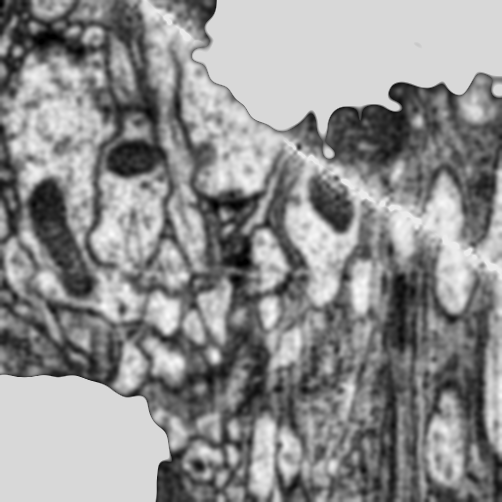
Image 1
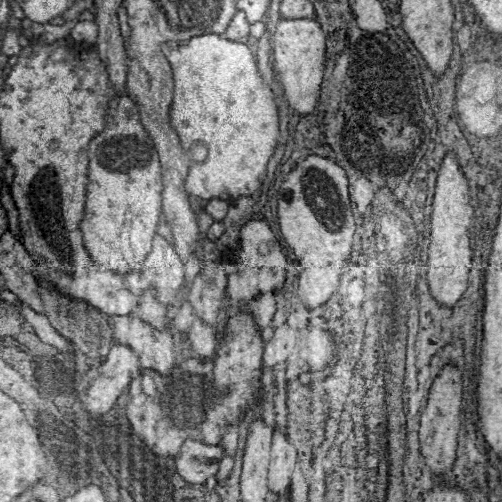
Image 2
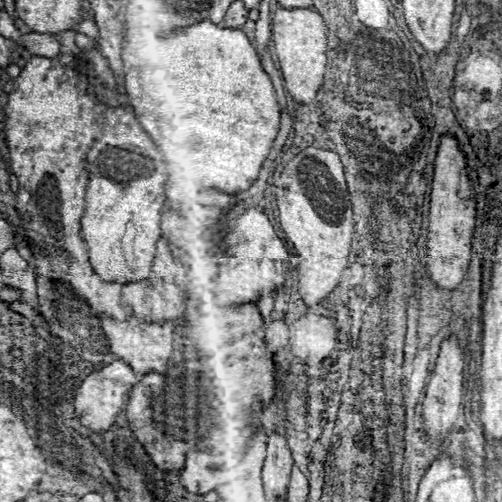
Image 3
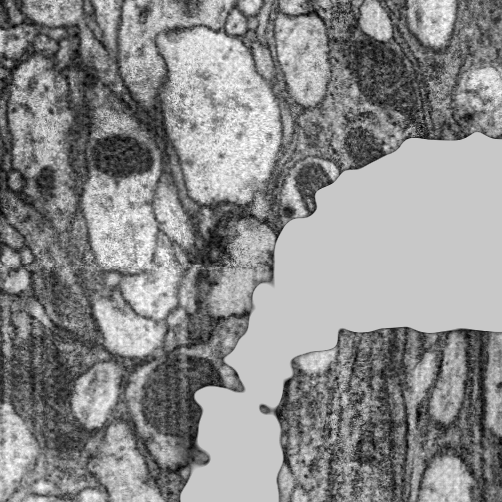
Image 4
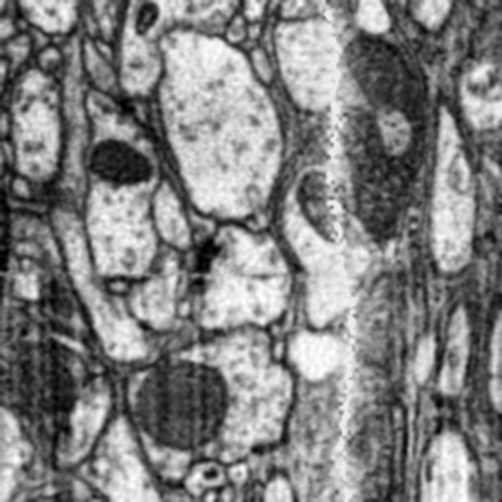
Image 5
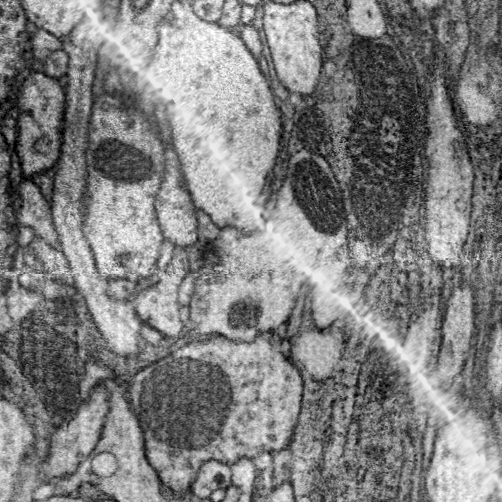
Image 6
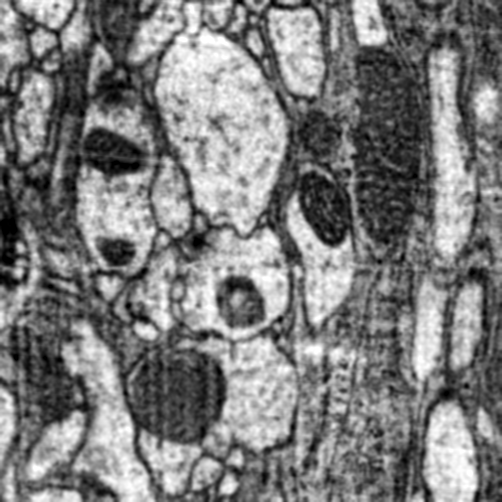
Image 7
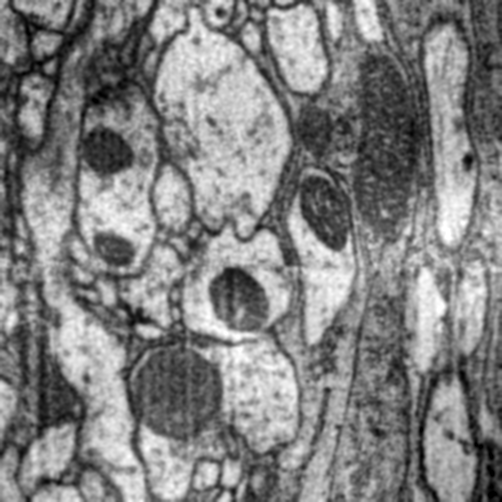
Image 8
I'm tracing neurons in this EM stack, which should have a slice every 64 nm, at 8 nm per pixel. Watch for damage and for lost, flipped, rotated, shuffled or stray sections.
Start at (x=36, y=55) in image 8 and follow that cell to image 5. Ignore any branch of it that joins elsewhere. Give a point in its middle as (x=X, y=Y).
(x=40, y=41)

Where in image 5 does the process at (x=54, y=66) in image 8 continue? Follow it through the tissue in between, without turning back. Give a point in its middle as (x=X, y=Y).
(x=50, y=59)

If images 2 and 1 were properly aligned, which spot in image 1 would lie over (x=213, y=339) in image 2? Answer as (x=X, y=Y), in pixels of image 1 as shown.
(x=219, y=343)

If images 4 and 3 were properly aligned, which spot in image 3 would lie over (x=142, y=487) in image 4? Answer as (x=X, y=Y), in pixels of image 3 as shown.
(x=144, y=496)

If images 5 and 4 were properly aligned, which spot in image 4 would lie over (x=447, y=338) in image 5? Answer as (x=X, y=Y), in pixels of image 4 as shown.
(x=448, y=345)

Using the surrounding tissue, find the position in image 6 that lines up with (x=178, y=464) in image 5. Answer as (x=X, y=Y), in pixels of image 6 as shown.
(x=183, y=464)

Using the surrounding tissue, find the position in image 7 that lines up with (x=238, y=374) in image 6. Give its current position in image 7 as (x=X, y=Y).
(x=232, y=367)

